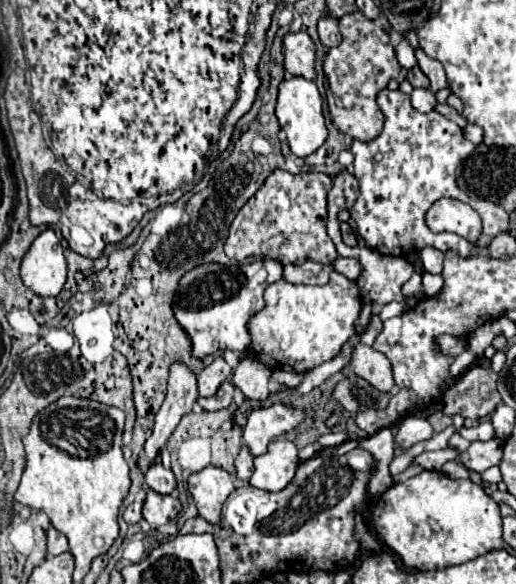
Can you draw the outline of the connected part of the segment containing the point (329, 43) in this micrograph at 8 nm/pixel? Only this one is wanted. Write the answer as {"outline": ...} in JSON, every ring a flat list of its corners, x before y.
{"outline":[[322,17,322,21,318,21,318,35,320,35,320,41,324,47,336,47,340,43,338,19]]}

